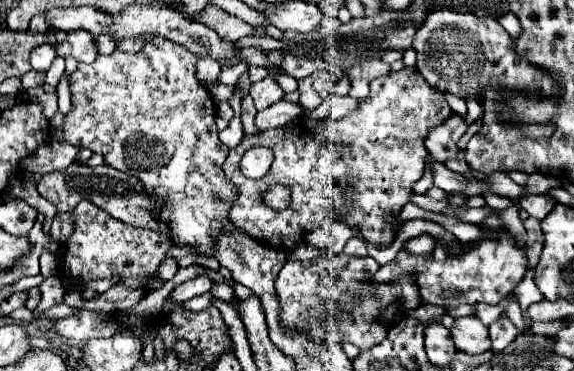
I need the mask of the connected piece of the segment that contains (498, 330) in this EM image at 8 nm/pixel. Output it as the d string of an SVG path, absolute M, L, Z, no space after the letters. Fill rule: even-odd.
M500 316L494 324L490 324L490 340L492 340L492 350L500 352L504 350L512 338L516 338L518 328L510 322L508 316Z

